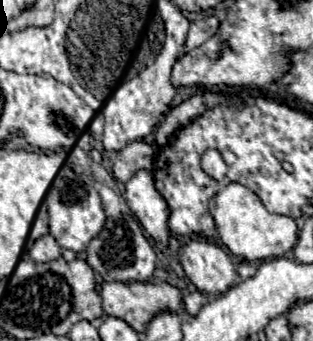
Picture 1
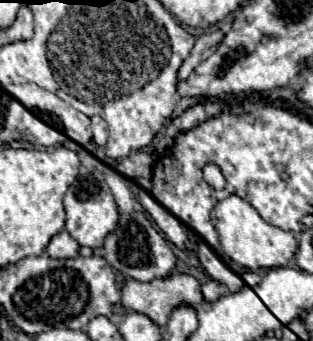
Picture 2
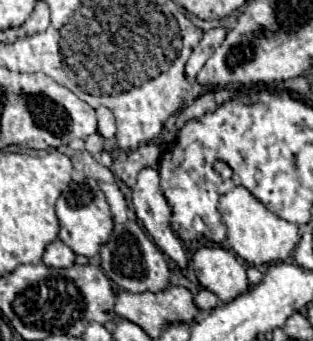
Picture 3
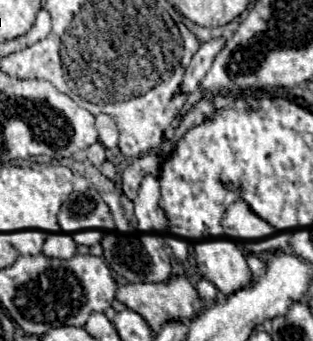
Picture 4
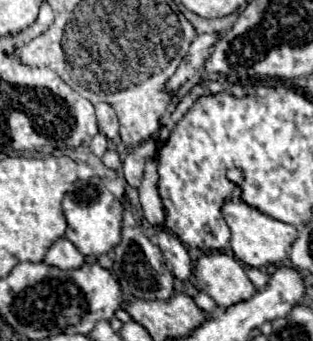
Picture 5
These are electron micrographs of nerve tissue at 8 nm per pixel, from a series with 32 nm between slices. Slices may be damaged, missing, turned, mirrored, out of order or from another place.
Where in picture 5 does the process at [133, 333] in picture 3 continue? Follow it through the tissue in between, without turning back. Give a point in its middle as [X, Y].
[136, 339]

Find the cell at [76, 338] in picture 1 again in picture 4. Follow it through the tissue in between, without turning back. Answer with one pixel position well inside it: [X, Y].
[98, 326]

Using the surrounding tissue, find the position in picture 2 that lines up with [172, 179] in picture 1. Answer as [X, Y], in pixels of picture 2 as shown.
[172, 190]

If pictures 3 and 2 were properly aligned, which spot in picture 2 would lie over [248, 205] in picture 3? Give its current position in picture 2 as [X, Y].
[242, 214]

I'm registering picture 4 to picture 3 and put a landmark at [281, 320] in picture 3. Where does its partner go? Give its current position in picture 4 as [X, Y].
[280, 310]

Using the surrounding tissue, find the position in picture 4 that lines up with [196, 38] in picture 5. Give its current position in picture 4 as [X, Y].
[197, 49]

